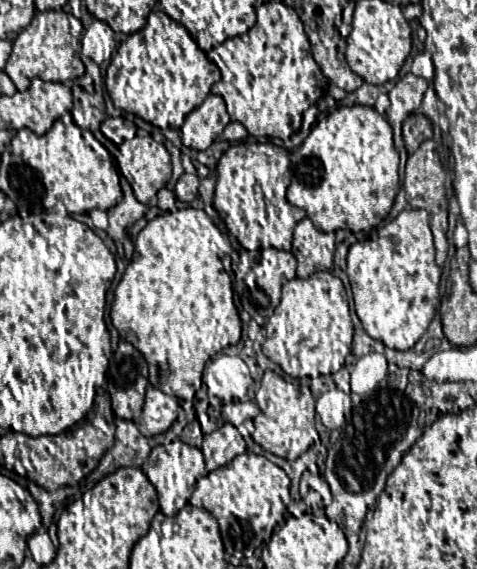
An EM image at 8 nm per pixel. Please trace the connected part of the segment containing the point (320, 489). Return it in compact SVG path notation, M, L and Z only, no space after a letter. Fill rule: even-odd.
M305 471L301 476L299 492L301 499L311 508L324 508L333 500L329 485L324 478L309 471Z

